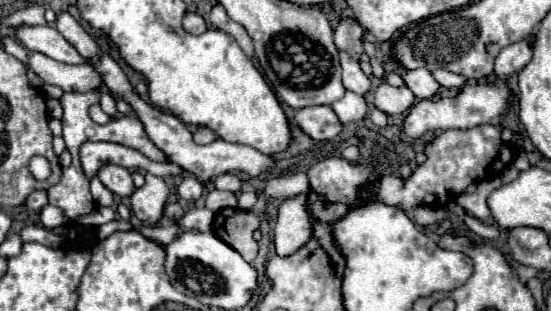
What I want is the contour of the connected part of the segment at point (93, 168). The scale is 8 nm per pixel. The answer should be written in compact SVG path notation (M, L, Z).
M85 143L81 147L79 155L81 155L81 165L83 165L87 179L93 179L105 163L121 165L129 171L145 169L145 171L159 175L159 177L181 173L181 167L175 163L169 163L169 161L153 163L151 159L143 157L139 151L125 147L125 145L119 145L119 143Z

